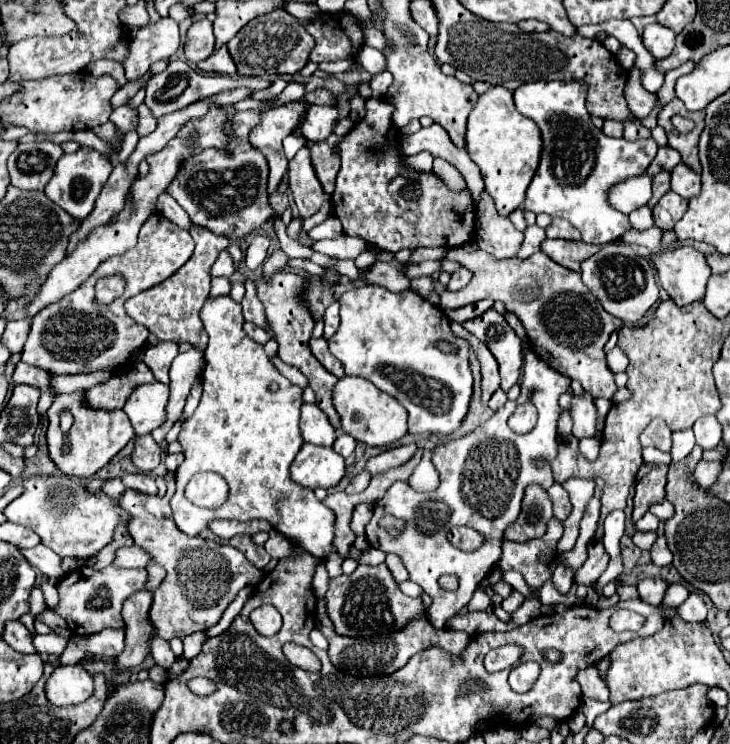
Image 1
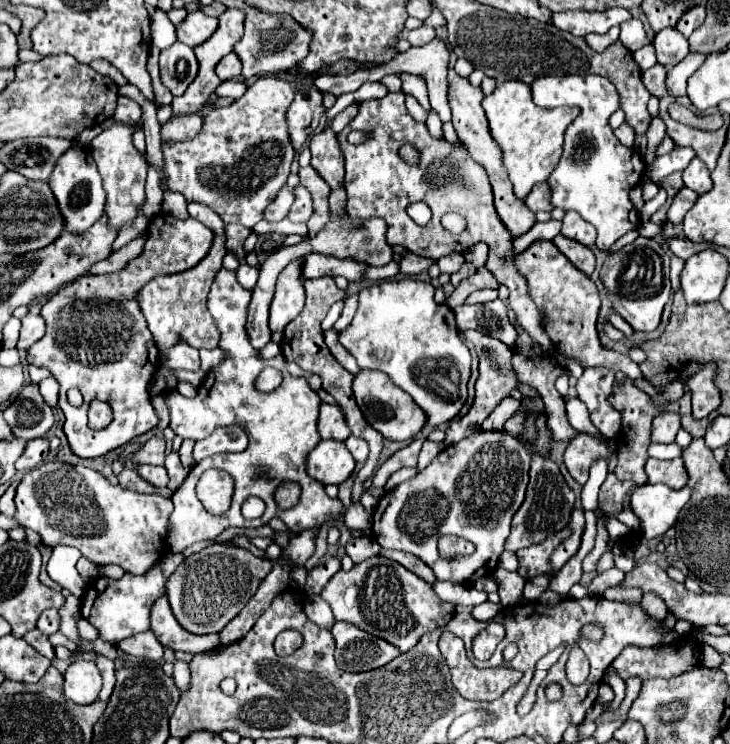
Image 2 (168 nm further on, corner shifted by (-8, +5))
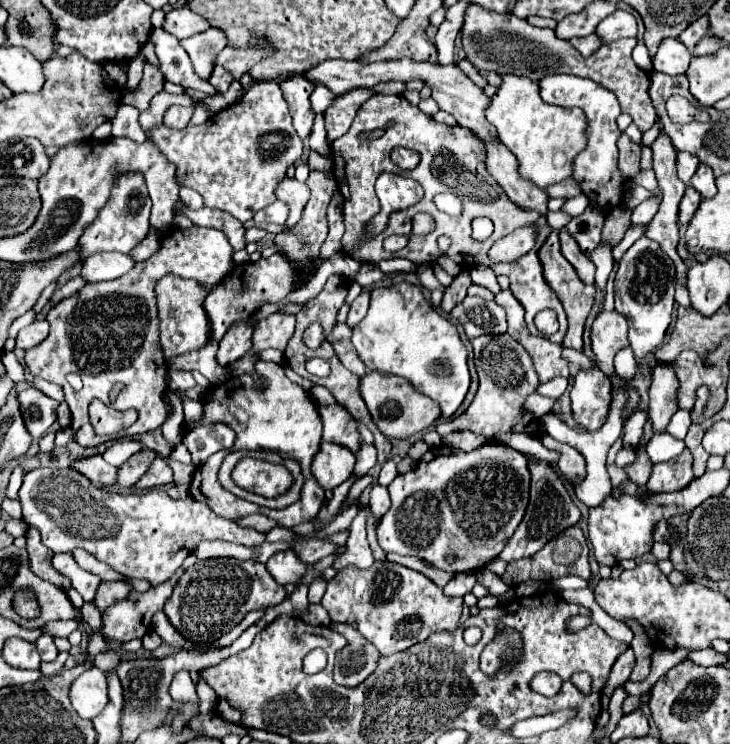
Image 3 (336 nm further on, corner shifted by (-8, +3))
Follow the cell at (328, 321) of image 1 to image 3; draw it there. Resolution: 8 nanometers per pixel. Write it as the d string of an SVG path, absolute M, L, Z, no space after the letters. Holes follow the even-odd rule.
M362 291L354 303L350 305L350 313L348 313L348 325L350 327L356 327L364 317L366 317L366 311L368 311L368 301L370 301L370 293L368 291Z

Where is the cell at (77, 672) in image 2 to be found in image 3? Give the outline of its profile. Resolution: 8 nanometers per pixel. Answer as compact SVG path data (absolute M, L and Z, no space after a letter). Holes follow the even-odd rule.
M100 669L84 671L70 687L70 701L82 719L94 719L108 703L108 681Z

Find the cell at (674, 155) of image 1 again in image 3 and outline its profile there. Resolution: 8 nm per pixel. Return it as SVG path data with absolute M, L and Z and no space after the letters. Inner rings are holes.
M678 153L676 165L678 165L678 177L680 177L686 185L690 185L690 179L692 179L692 175L696 173L696 169L698 169L698 165L700 165L698 157L694 157L692 153Z

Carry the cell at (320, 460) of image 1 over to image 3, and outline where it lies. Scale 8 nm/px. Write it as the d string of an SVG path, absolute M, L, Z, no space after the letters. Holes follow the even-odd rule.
M322 441L318 455L312 463L312 473L322 489L336 489L354 471L356 457L342 445Z

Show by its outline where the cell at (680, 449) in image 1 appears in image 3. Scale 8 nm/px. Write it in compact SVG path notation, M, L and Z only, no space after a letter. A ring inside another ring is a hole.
M678 409L678 411L674 413L674 417L670 419L666 431L672 433L674 437L684 439L684 437L686 437L686 431L688 431L688 427L690 427L690 423L692 423L692 419L690 419L690 411L686 411L686 409Z

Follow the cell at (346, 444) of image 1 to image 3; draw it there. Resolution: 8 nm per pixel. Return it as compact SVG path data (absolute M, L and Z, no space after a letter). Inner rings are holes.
M362 443L360 451L356 453L356 467L354 467L354 473L356 473L358 477L362 477L362 475L366 475L374 465L376 465L376 449L374 449L372 445Z

